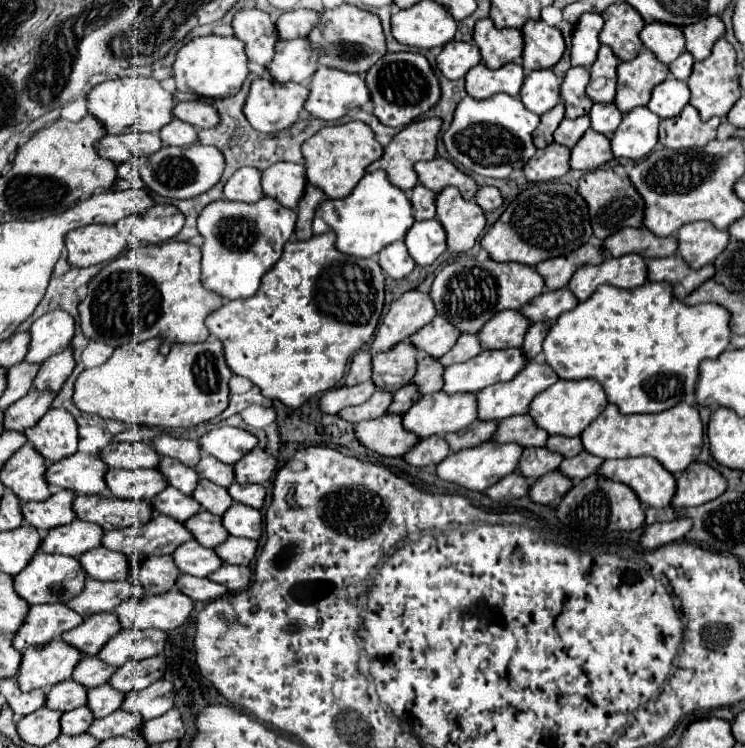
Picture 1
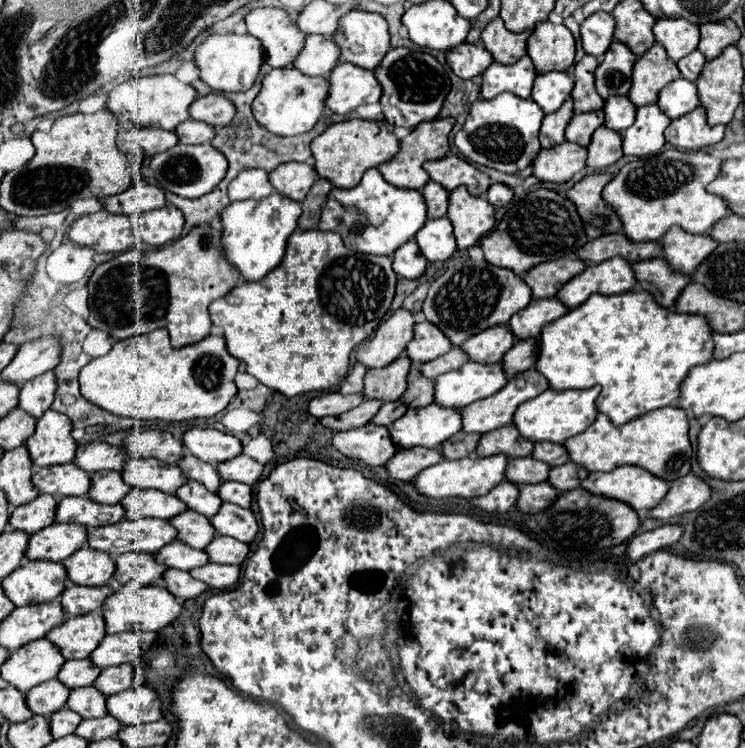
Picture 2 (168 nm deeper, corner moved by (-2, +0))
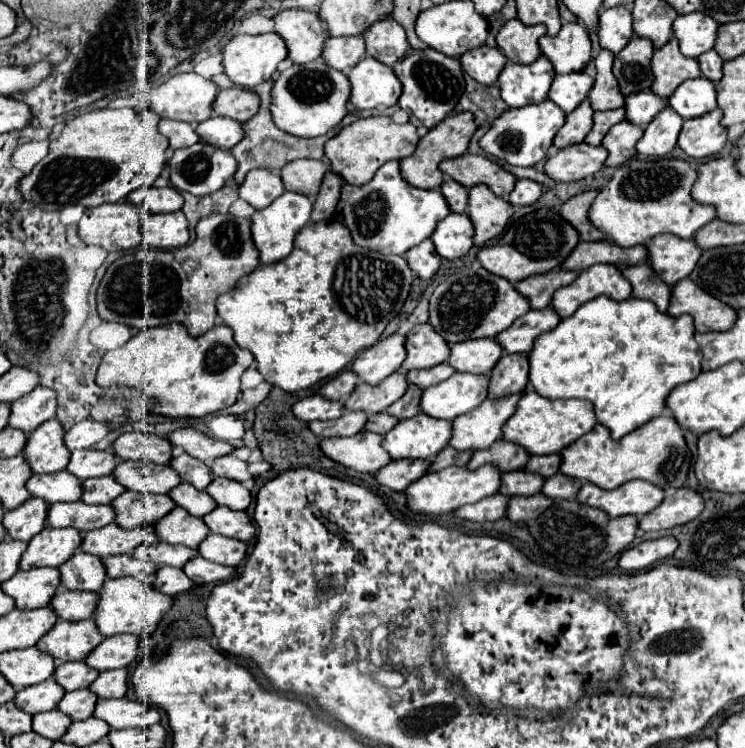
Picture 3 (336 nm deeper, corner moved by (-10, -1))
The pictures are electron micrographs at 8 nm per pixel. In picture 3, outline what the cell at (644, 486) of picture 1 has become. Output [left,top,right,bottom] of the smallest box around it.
[576,481,664,517]

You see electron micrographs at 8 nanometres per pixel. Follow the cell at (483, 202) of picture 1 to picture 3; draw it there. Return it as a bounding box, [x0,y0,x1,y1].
[508,179,542,205]

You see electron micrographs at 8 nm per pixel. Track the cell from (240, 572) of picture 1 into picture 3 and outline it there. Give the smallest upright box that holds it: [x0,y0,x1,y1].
[184,557,236,585]

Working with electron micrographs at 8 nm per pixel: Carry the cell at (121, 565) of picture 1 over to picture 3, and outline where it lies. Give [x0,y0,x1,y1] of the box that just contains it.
[58,551,106,593]

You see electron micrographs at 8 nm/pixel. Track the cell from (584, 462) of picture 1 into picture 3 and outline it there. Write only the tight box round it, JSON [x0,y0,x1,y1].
[542,473,582,499]

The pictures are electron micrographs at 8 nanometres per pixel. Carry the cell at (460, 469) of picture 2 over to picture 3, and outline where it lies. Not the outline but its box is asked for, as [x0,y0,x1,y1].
[406,465,502,515]

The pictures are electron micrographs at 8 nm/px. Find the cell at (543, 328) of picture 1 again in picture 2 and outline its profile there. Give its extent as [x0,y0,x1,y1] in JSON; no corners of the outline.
[502,340,536,378]

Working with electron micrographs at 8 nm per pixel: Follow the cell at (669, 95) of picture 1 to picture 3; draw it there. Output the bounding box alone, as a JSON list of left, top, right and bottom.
[668,77,716,119]

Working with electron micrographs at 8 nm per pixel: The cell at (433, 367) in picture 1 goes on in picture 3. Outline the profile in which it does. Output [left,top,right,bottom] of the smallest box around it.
[386,385,422,419]

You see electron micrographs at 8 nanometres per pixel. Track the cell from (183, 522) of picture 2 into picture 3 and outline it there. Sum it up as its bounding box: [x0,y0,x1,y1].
[156,507,210,549]

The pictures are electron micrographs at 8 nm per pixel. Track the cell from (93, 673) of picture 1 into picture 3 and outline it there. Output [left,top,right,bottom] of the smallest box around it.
[56,661,100,691]

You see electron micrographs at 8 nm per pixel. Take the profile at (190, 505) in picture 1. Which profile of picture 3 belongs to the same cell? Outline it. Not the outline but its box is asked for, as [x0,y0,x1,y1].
[112,491,176,529]

